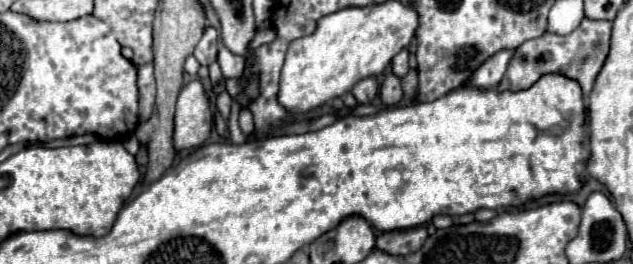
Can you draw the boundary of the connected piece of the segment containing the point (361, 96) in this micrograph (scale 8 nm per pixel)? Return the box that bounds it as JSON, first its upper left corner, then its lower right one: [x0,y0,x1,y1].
[352,77,378,105]

